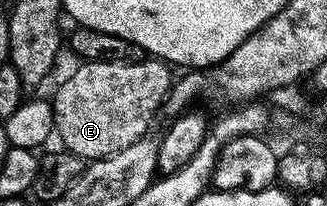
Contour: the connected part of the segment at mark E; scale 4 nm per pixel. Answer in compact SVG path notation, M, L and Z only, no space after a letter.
M143 60L140 62L82 62L79 70L74 70L62 82L62 87L55 92L52 97L52 105L54 107L54 128L57 137L62 137L61 145L69 150L71 154L75 154L77 158L83 160L93 160L96 158L107 158L109 154L120 152L124 148L128 148L128 144L132 144L136 140L147 137L151 133L150 125L154 122L154 117L165 107L166 97L172 85L171 67L161 60Z

